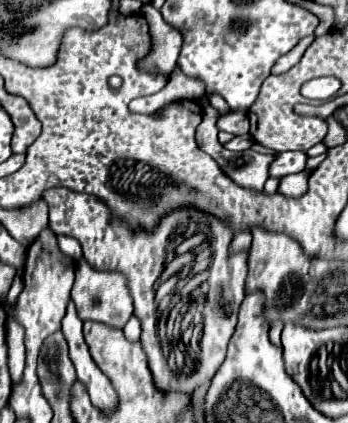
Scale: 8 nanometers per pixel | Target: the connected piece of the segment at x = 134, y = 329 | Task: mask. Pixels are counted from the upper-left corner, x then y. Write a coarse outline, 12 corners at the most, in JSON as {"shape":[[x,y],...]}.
{"shape":[[135,316],[125,324],[123,332],[129,342],[139,342],[141,324]]}

